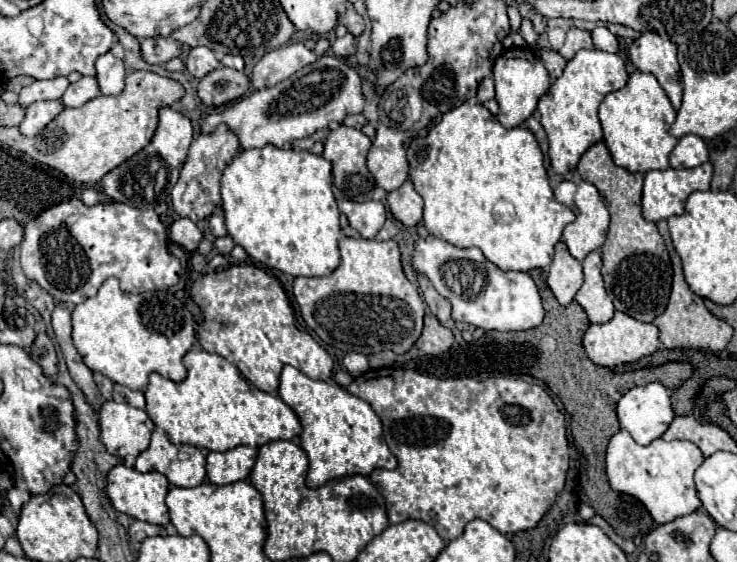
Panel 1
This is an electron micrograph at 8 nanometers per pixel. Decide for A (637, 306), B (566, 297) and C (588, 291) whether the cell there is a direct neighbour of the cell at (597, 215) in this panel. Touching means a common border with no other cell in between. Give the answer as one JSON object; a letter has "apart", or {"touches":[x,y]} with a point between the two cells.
{"A":{"touches":[606,208]},"B":{"touches":[570,252]},"C":{"touches":[588,253]}}

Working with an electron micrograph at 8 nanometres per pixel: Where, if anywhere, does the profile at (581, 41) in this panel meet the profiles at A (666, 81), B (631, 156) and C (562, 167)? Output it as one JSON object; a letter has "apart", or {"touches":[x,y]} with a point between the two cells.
{"A":"apart","B":"apart","C":{"touches":[579,50]}}

